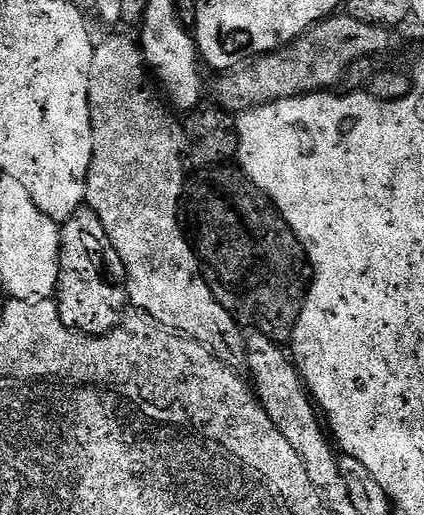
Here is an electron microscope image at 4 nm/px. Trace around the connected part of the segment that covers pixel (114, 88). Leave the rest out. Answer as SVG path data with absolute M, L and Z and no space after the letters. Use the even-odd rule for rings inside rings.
M109 36L94 47L89 75L93 157L91 170L85 179L85 204L99 214L99 222L103 222L107 238L111 238L111 246L115 246L123 262L129 304L136 311L151 314L155 322L163 322L163 326L207 346L229 367L240 369L245 363L246 333L236 318L215 298L183 227L183 197L187 183L185 130L182 121L176 120L178 117L174 109L159 92L157 97L156 91L158 89L151 79L141 45L134 37L132 40L129 36Z

